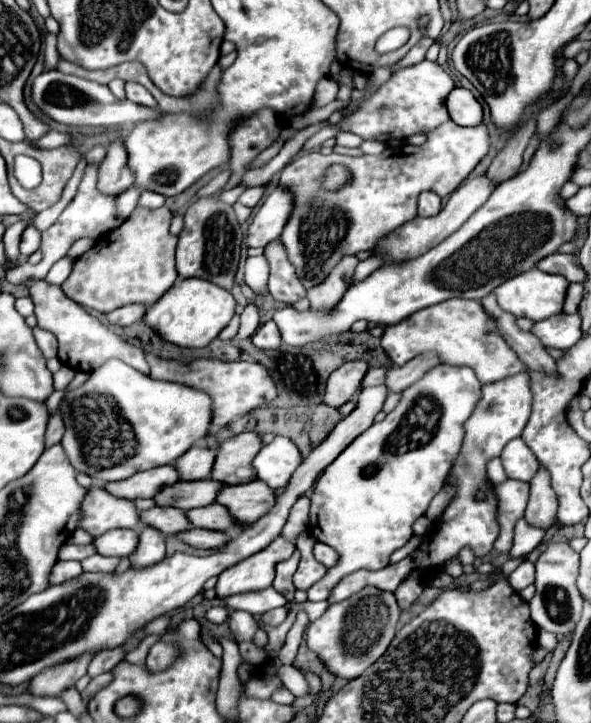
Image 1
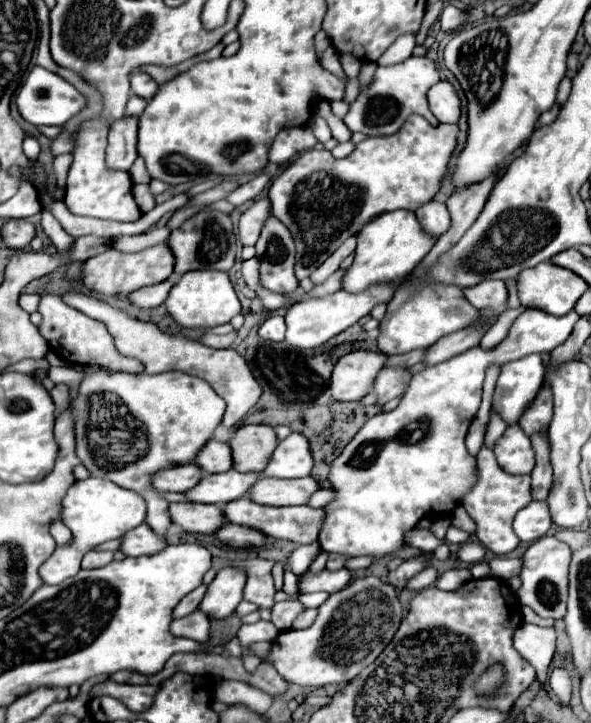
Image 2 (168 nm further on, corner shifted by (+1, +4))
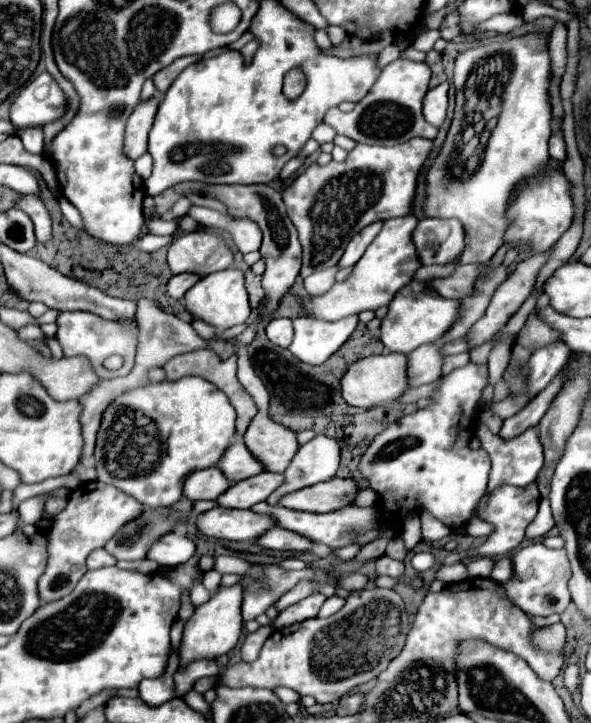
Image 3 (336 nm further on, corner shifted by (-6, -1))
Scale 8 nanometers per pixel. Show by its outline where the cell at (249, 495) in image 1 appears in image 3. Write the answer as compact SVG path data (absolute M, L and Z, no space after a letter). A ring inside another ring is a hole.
M330 478L328 482L318 482L314 486L306 486L298 492L286 494L278 500L280 506L292 510L306 510L306 512L330 512L344 508L356 496L354 480L344 478Z

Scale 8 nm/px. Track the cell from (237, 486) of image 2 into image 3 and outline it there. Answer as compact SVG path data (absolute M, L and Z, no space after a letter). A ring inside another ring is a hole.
M260 472L248 480L234 482L222 496L218 496L218 506L224 508L252 508L256 502L264 502L280 484L282 474Z

